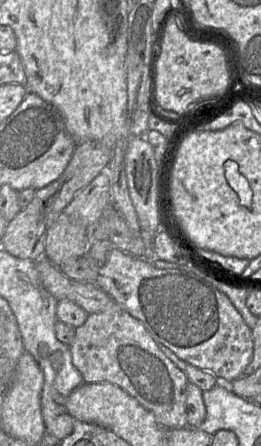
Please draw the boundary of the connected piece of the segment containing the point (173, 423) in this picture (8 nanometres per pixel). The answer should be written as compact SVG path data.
M113 303L106 309L88 315L83 325L75 329L75 337L69 346L72 363L81 373L84 383L112 383L135 398L144 408L153 413L156 421L167 429L181 429L188 426L185 396L188 378L185 371L175 365L159 348L143 324Z

